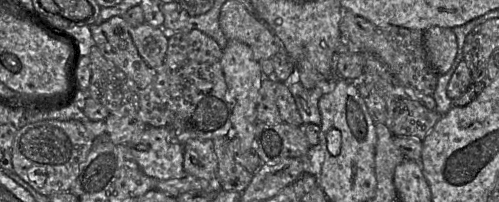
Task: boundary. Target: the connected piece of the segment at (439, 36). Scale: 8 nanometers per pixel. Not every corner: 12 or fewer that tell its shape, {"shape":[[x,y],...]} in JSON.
{"shape":[[453,29],[425,30],[428,61],[438,74],[451,69],[458,49]]}

